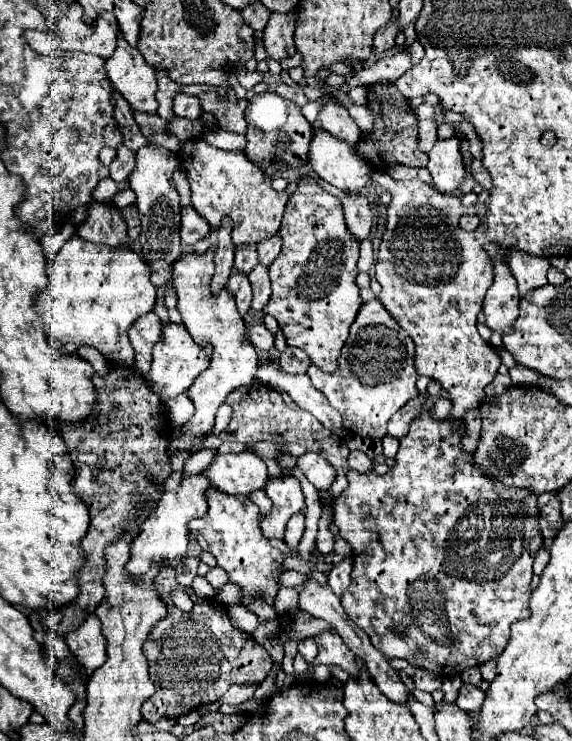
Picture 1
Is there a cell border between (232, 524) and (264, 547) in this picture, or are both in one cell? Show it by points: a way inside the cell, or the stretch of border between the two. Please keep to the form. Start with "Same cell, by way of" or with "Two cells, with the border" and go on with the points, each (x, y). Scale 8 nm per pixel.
Same cell, by way of (242, 543)

